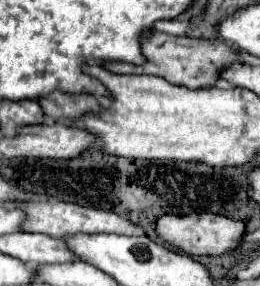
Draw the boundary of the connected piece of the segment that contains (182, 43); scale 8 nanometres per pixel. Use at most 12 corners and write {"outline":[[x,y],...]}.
{"outline":[[140,37],[144,63],[104,61],[112,73],[148,73],[188,89],[210,87],[236,61],[224,41]]}

